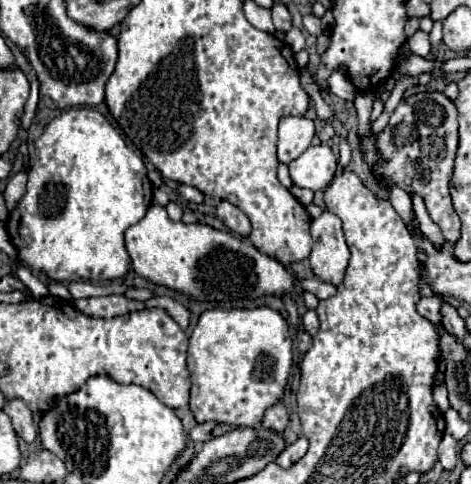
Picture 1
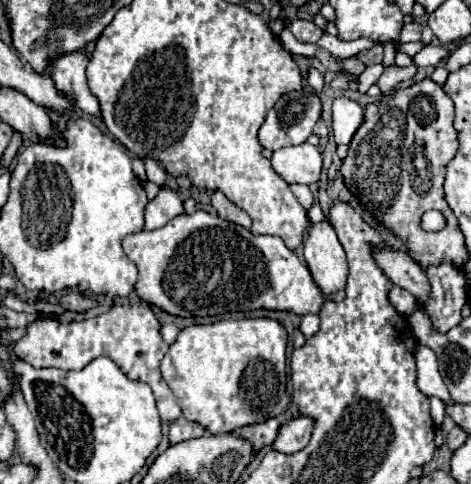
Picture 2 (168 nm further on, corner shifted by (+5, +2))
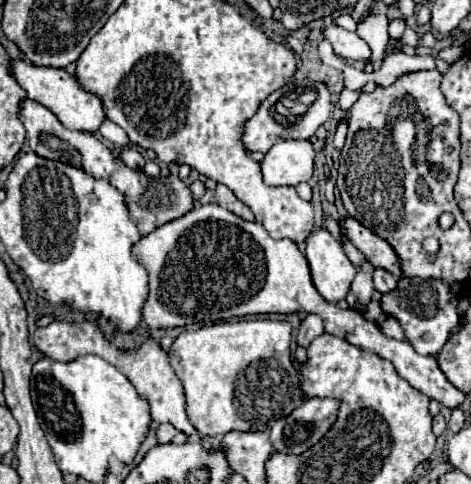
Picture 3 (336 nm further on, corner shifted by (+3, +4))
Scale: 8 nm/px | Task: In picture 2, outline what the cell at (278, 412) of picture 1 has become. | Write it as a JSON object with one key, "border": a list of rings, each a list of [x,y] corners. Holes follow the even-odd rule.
{"border":[[[268,418],[266,422],[262,424],[252,424],[252,426],[244,426],[238,430],[238,436],[248,440],[254,454],[258,454],[262,448],[266,446],[272,446],[272,442],[276,440],[276,434],[278,434],[278,428],[280,428],[280,422],[276,418]]]}

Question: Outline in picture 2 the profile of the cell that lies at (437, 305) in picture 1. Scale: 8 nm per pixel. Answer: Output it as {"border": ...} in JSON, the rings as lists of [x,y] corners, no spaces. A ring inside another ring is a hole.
{"border":[[[392,286],[392,290],[388,290],[388,300],[392,302],[392,306],[396,306],[396,312],[404,314],[406,318],[412,314],[414,302],[416,302],[416,298],[410,292],[406,292],[404,288],[398,288],[398,286]]]}

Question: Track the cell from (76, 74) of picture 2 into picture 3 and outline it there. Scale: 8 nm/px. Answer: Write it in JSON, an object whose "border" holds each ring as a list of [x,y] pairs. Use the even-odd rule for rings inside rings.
{"border":[[[108,118],[102,122],[100,126],[100,134],[102,138],[106,138],[108,142],[116,144],[116,146],[122,146],[122,144],[128,144],[128,136],[126,132],[122,132],[122,128],[118,128],[114,122],[110,122]]]}

